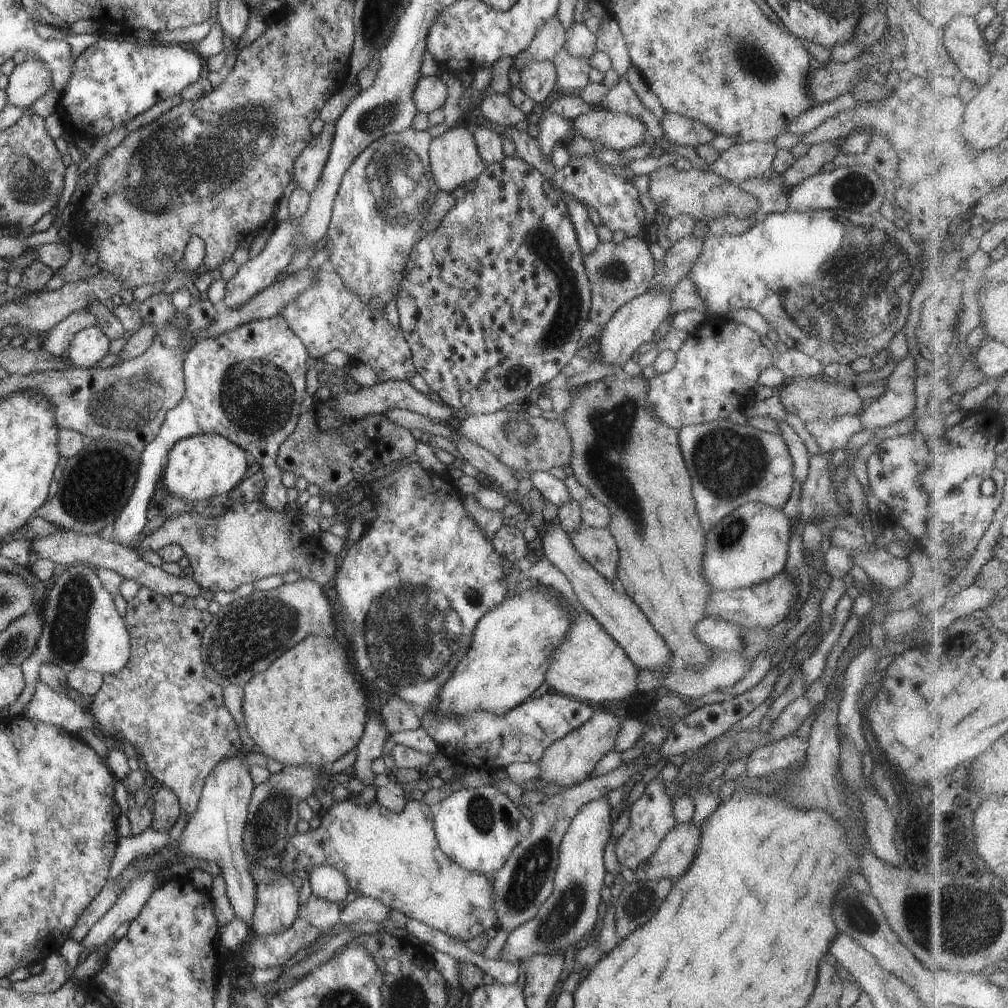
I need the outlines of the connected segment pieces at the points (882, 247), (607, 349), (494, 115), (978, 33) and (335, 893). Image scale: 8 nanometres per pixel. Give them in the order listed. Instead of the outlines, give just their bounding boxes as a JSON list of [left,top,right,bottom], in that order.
[[687,209,931,366],[600,288,671,366],[480,93,524,127],[946,16,993,94],[308,866,350,902]]

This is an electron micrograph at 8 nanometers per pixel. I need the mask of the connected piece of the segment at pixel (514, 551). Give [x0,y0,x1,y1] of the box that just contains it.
[492,525,531,563]

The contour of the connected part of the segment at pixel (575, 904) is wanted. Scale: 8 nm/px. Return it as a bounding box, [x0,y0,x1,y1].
[500,795,615,968]

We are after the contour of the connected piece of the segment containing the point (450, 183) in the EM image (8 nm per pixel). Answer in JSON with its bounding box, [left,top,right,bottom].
[429,126,487,193]

